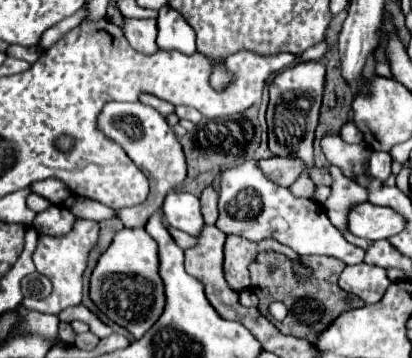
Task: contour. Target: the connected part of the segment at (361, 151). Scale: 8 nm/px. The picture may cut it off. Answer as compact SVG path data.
M326 131L322 137L322 153L326 155L326 159L332 165L338 165L342 169L342 173L350 179L354 179L354 175L362 175L362 165L368 161L370 157L370 149L364 143L358 145L350 145L346 141L342 141L342 137L334 131Z

